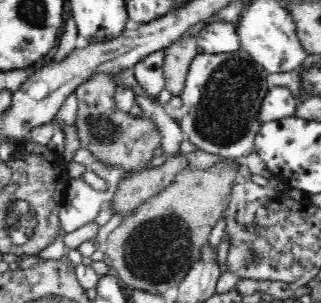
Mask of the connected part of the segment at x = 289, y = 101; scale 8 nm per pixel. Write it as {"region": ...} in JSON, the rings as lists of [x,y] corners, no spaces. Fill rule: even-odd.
{"region":[[[289,86],[271,87],[261,105],[262,122],[293,116],[297,102],[298,99]]]}

